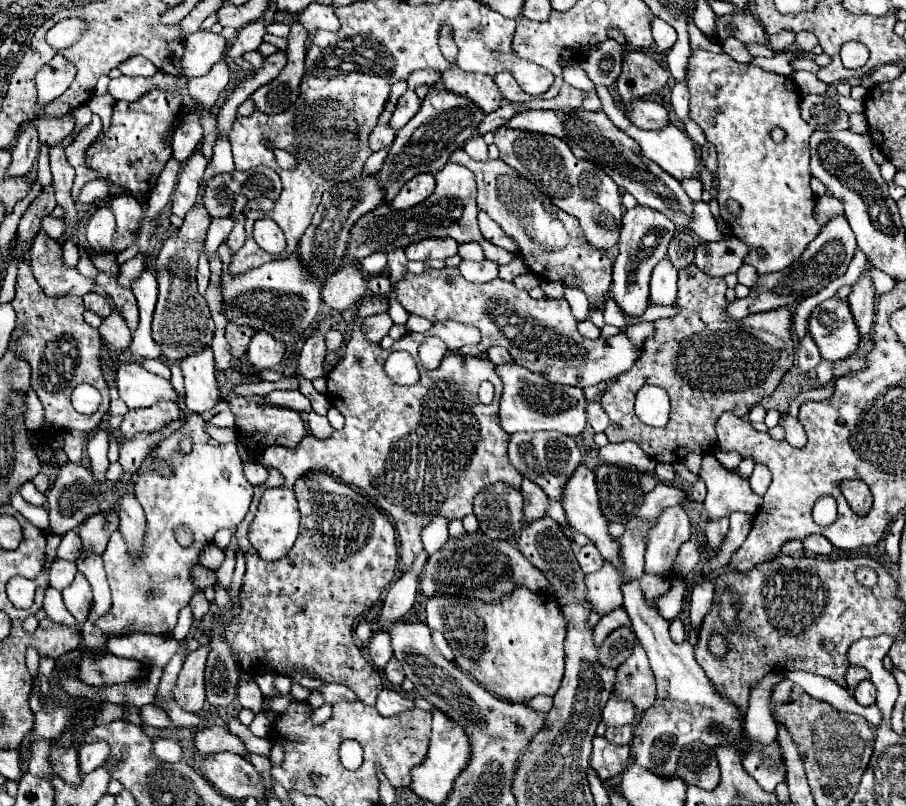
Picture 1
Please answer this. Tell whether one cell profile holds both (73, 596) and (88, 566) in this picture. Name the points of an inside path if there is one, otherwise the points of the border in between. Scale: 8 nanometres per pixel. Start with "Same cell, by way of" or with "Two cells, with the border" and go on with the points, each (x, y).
Two cells, with the border (77, 572), (82, 573), (88, 580), (93, 593), (93, 602), (87, 619)

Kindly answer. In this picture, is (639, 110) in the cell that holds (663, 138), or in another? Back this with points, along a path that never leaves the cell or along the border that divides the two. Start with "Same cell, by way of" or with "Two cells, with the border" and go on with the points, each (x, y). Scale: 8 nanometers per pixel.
Two cells, with the border (624, 112), (625, 116), (634, 125), (636, 125), (636, 127), (639, 127), (640, 129), (658, 130), (668, 125), (668, 123), (671, 123)

